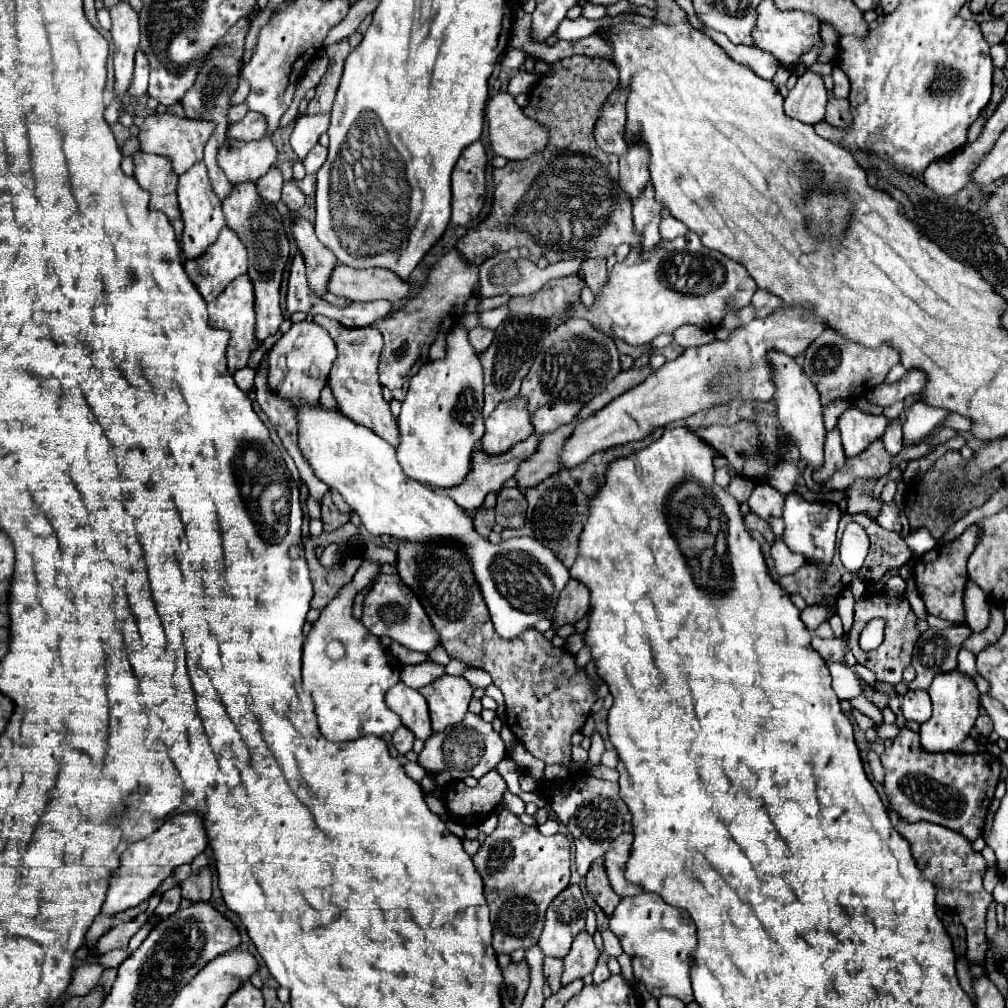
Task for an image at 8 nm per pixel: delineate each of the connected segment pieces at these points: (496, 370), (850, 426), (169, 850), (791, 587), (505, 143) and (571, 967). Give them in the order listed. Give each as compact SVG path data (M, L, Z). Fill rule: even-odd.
M574 274L574 276L550 280L542 288L542 292L536 292L534 296L510 298L510 316L498 326L496 338L490 344L490 348L480 354L480 362L484 366L484 408L482 408L484 420L490 416L490 412L498 404L512 400L518 394L520 382L528 374L540 350L542 336L550 334L558 324L564 322L566 308L570 302L580 300L582 286L584 286L584 280Z
M848 408L846 412L840 414L836 426L842 436L844 454L850 458L850 456L856 456L858 452L866 450L874 440L882 438L882 434L888 426L888 420L884 416L864 414L856 408Z
M180 814L168 818L152 836L130 844L122 852L122 864L118 872L110 876L110 890L106 890L106 900L102 904L102 914L118 914L128 908L134 908L148 900L152 892L170 876L170 872L180 864L190 864L198 854L208 848L204 822L196 814Z
M834 556L830 568L818 568L814 564L804 564L798 572L788 576L776 576L778 584L786 592L798 592L800 596L808 596L808 604L834 602L838 594L844 590L842 576L846 576L846 568L840 564L840 558Z
M498 92L494 94L484 108L484 116L488 122L488 138L490 138L490 146L494 150L494 154L504 156L506 160L522 160L528 158L536 152L542 152L542 148L546 146L548 138L546 138L546 130L524 116L522 108L514 102L514 96L510 96L508 92Z
M582 930L570 948L570 954L564 958L564 972L562 972L562 986L570 984L572 980L584 978L592 974L598 962L598 950L594 946L594 940L586 930Z

